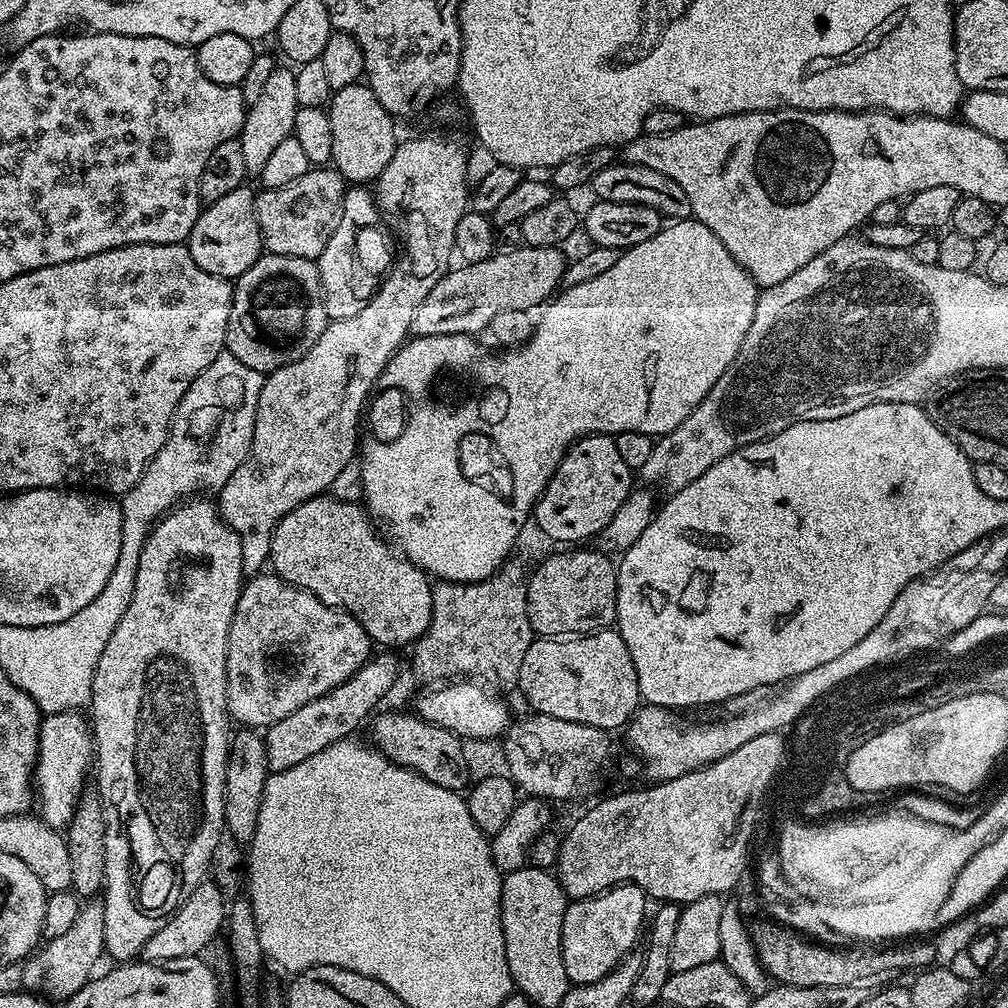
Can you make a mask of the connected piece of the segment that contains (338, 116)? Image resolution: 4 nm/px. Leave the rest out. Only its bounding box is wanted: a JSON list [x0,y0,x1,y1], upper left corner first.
[326,82,398,182]

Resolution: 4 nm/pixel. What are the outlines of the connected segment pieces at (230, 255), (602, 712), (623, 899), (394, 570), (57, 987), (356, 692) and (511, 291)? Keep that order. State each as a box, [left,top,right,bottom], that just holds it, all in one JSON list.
[[186,186,262,281],[519,630,642,730],[560,884,646,985],[270,494,433,650],[27,903,105,1002],[266,650,400,772],[411,246,566,335]]

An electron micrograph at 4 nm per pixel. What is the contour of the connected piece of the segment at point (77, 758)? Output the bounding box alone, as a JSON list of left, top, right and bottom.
[34,711,94,830]

